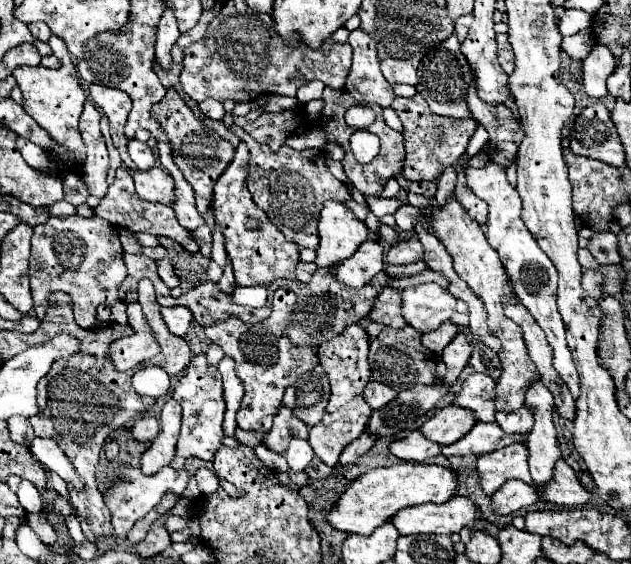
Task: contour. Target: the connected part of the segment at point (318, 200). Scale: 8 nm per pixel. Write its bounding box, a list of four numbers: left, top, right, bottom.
[229,125,369,249]

